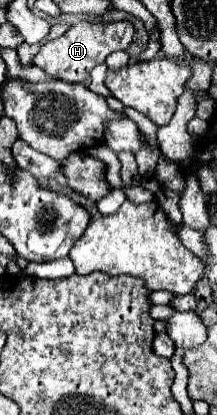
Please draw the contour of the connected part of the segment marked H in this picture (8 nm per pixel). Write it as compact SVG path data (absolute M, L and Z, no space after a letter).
M120 21L120 23L76 23L74 27L70 27L62 37L54 39L54 41L46 41L38 55L34 55L32 65L44 69L50 77L66 81L66 83L86 83L90 71L98 65L104 63L104 59L108 57L108 53L118 51L118 49L128 49L130 41L132 41L132 25L128 21Z

